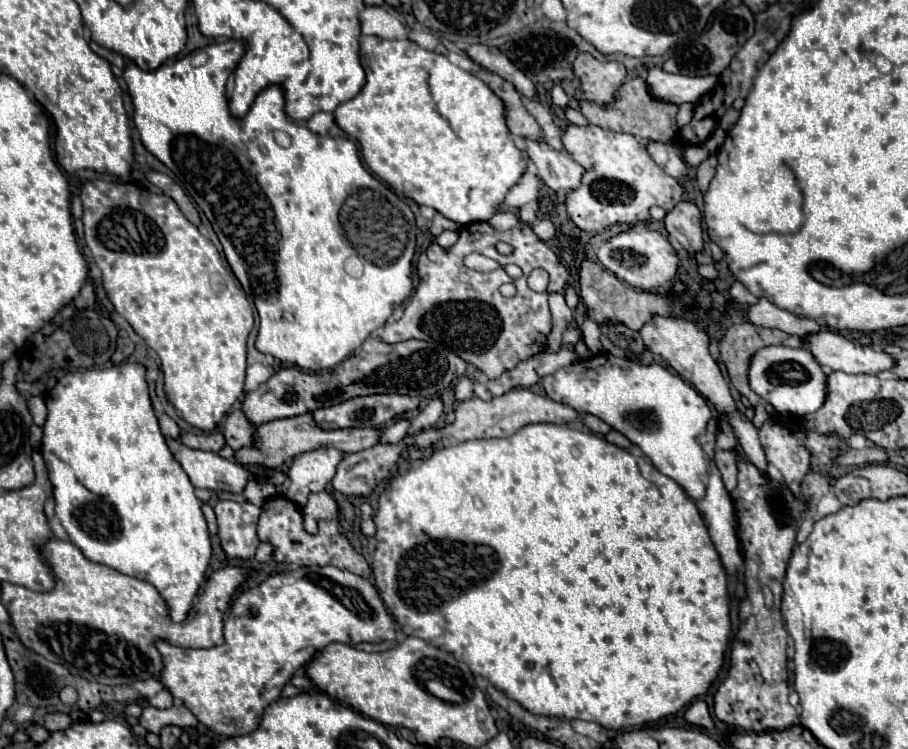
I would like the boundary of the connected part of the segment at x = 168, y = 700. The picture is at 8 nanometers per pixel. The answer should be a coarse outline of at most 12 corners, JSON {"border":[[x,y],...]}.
{"border":[[163,689],[149,705],[165,709],[173,705],[173,697],[167,689]]}

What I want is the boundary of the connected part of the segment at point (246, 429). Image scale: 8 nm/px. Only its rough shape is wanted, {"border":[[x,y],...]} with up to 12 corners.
{"border":[[241,409],[225,419],[225,443],[241,449],[253,443],[255,425]]}

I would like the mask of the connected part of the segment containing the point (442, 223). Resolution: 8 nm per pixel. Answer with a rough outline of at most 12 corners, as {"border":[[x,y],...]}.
{"border":[[435,215],[431,233],[437,237],[445,229],[459,231],[461,225],[443,217]]}

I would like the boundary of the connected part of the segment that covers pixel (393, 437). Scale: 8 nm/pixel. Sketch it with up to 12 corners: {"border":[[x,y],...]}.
{"border":[[399,417],[385,429],[381,441],[397,443],[411,419]]}

